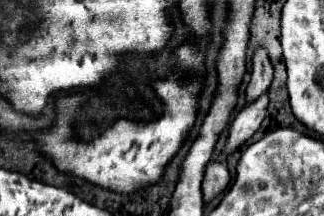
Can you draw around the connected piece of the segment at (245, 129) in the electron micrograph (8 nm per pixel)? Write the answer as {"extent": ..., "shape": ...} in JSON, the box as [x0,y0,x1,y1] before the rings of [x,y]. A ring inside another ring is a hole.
{"extent":[225,93,269,155],"shape":[[[263,93],[263,95],[259,95],[259,99],[255,99],[253,103],[247,103],[237,113],[237,117],[233,119],[231,129],[229,129],[229,139],[227,139],[225,155],[229,155],[239,145],[243,145],[259,129],[263,117],[265,117],[267,105],[269,105],[269,97],[267,97],[267,93]]]}

